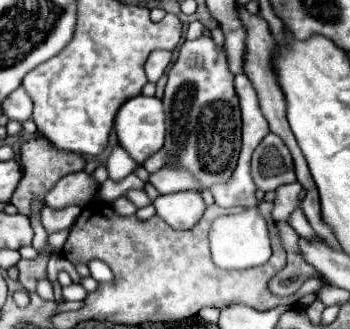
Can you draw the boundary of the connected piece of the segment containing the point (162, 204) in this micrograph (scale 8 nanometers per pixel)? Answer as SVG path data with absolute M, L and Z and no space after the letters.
M175 192L159 196L153 206L157 208L157 216L175 230L193 228L205 212L205 202L199 192Z

